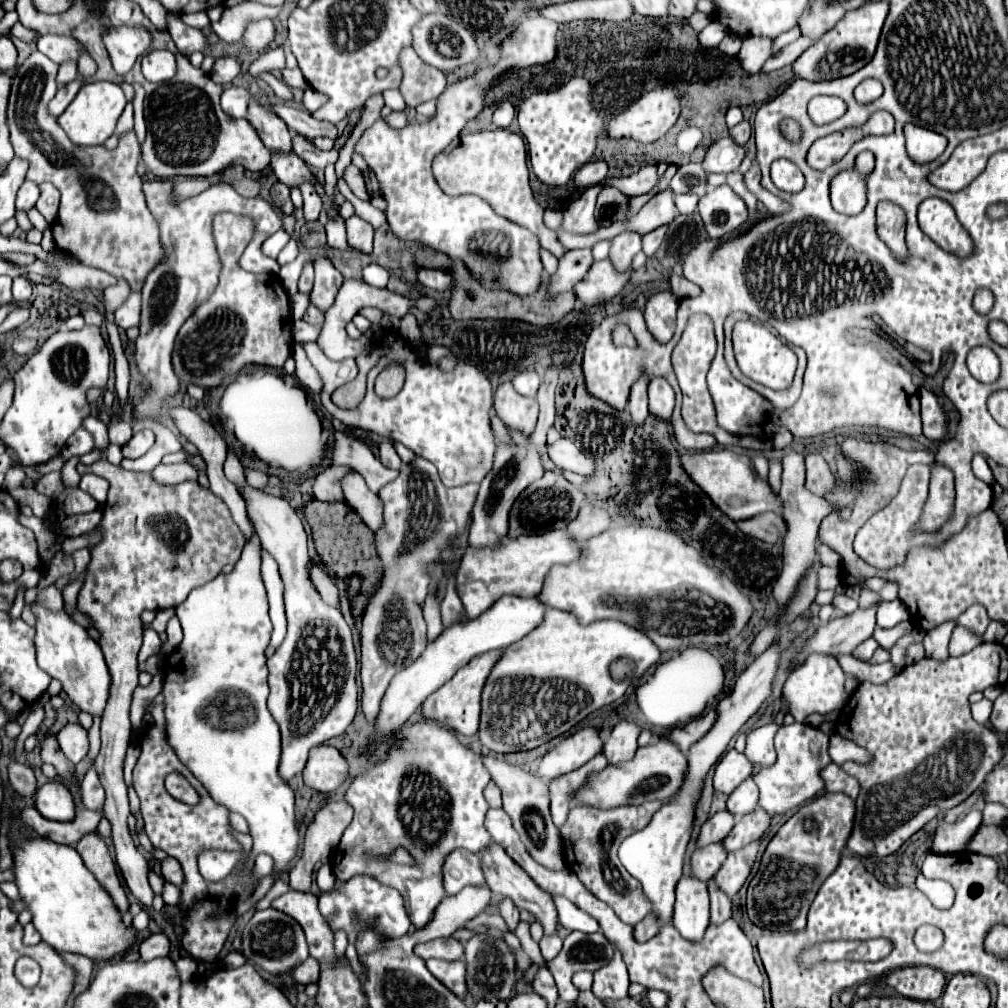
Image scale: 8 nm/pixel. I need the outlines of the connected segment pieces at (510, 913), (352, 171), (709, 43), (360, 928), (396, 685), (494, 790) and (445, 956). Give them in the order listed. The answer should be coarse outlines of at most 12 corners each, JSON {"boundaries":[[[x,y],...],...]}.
{"boundaries":[[[511,900],[499,902],[499,912],[505,918],[509,932],[519,924],[519,910]],[[353,164],[347,166],[343,180],[357,198],[369,202],[363,174]],[[719,20],[699,32],[699,42],[715,48],[729,30]],[[367,874],[318,897],[361,984],[355,946],[367,928],[381,940],[409,934],[403,896]],[[503,596],[431,642],[389,684],[375,736],[391,738],[471,658],[543,622],[539,598]],[[493,782],[485,788],[491,808],[501,808],[501,792]],[[453,936],[417,944],[423,960],[465,958],[465,946]]]}

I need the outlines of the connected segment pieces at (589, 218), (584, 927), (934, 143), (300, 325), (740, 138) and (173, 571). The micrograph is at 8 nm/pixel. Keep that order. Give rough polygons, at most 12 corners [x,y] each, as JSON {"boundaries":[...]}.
{"boundaries":[[[603,184],[587,188],[569,204],[563,230],[587,234],[597,230],[595,198]],[[553,896],[559,924],[593,934],[599,922],[565,896]],[[905,124],[907,152],[917,162],[935,160],[945,136]],[[294,320],[292,336],[297,342],[315,342],[321,324],[313,326]],[[747,120],[737,124],[731,134],[741,146],[751,138]],[[107,460],[103,540],[77,606],[111,674],[95,766],[115,858],[153,906],[127,828],[141,612],[235,564],[245,534],[199,482]]]}

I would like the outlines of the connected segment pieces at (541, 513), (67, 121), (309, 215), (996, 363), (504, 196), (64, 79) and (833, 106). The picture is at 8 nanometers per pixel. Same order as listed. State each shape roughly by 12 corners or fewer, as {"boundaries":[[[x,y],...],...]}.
{"boundaries":[[[559,470],[527,486],[507,536],[565,528],[585,494]],[[113,82],[85,84],[57,118],[77,146],[113,134],[127,98]],[[311,182],[299,184],[305,220],[317,220],[321,198]],[[973,348],[967,356],[969,372],[991,384],[1001,374],[991,348]],[[505,128],[463,134],[435,156],[445,194],[475,194],[567,252],[543,224],[525,144]],[[67,60],[59,66],[57,84],[65,86],[79,78],[77,62]],[[815,96],[809,116],[827,124],[843,116],[847,104],[835,96]]]}

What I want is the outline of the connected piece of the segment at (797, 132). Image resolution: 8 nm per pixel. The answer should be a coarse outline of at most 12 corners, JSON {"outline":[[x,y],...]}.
{"outline":[[791,118],[781,122],[781,132],[789,142],[799,142],[801,126]]}

